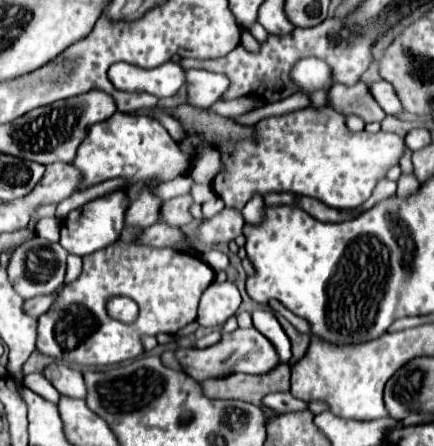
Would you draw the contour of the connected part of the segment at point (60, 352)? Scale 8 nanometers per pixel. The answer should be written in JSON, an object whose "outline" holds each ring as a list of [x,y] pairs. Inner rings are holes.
{"outline":[[[124,229],[122,237],[116,243],[92,255],[86,255],[82,259],[84,269],[80,277],[72,283],[66,283],[60,289],[56,301],[52,303],[52,309],[48,309],[48,313],[38,317],[36,349],[40,353],[50,355],[54,359],[64,359],[68,363],[78,363],[78,365],[114,365],[144,353],[140,335],[158,335],[158,333],[174,335],[178,329],[186,327],[188,323],[196,319],[200,295],[214,281],[214,271],[196,255],[176,253],[174,249],[168,249],[168,247],[156,249],[156,247],[140,245],[136,243],[140,235],[142,233],[136,233],[136,229]],[[116,295],[126,295],[138,303],[140,313],[132,325],[116,321],[106,313],[106,303]]]}

